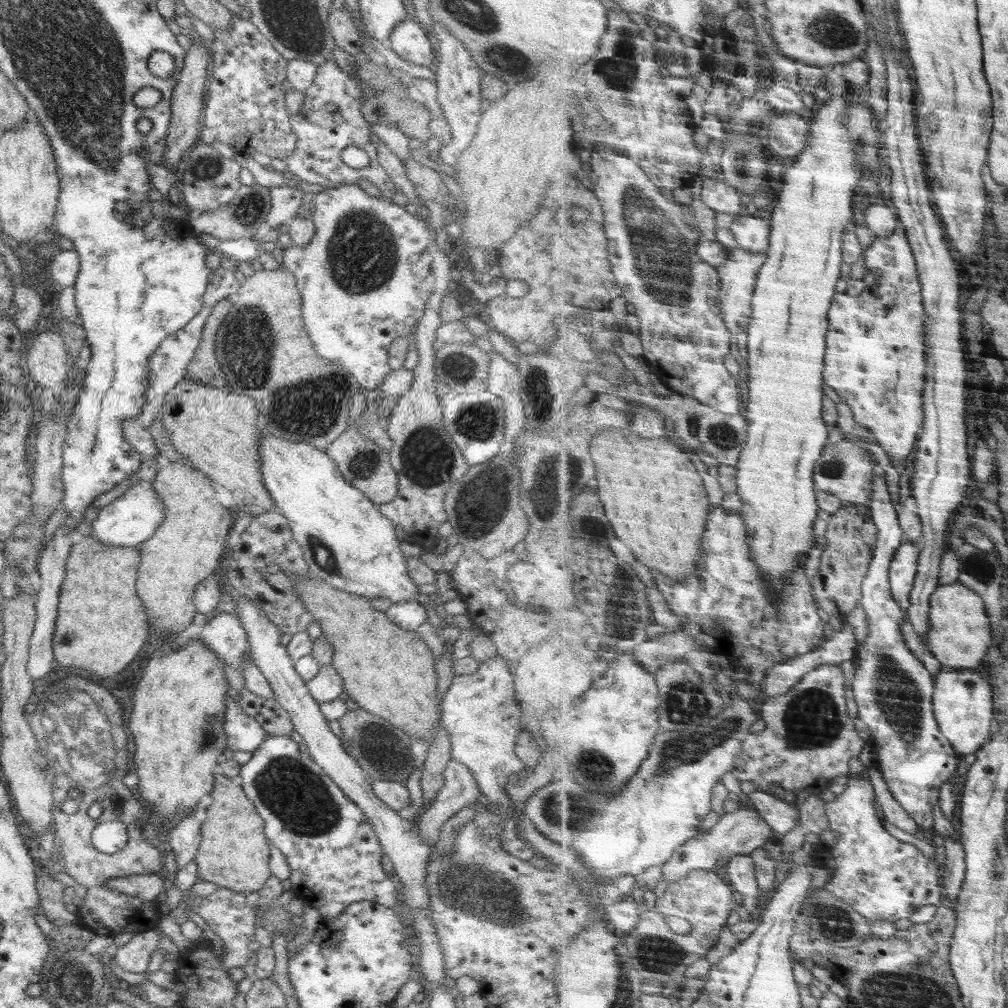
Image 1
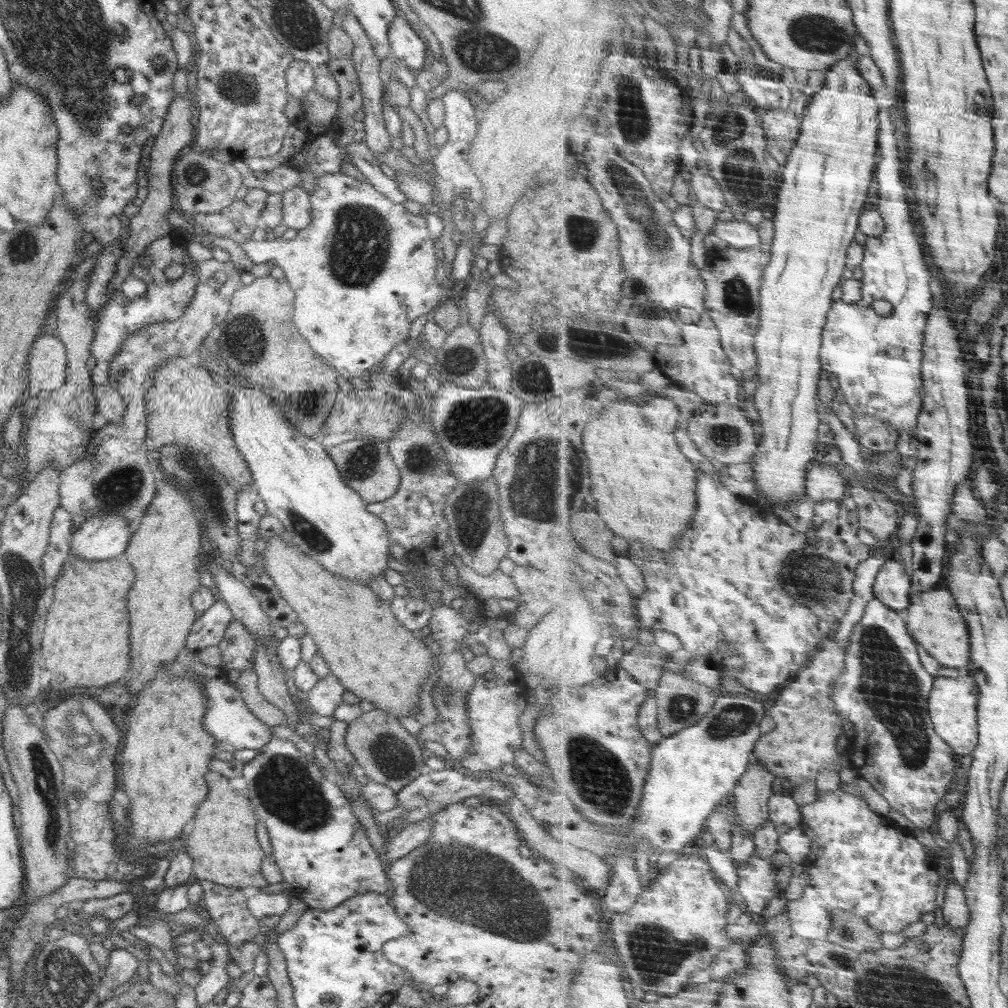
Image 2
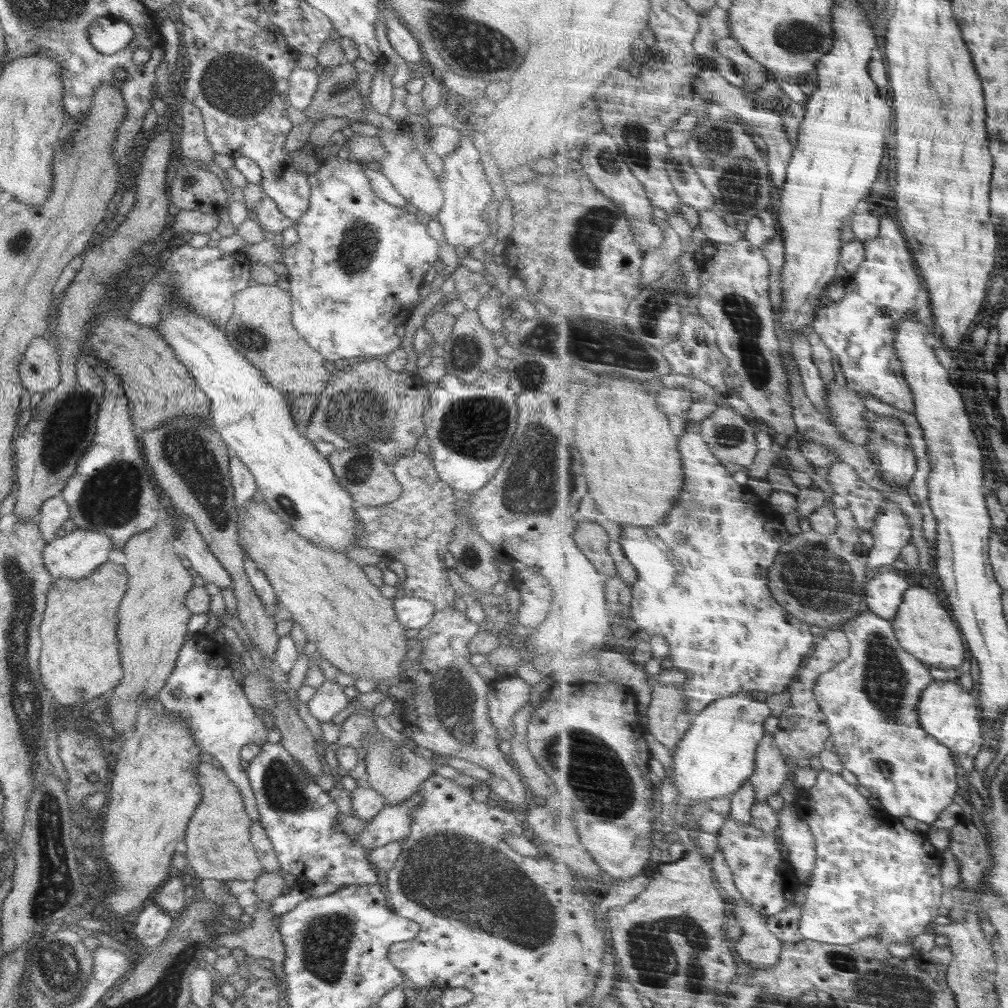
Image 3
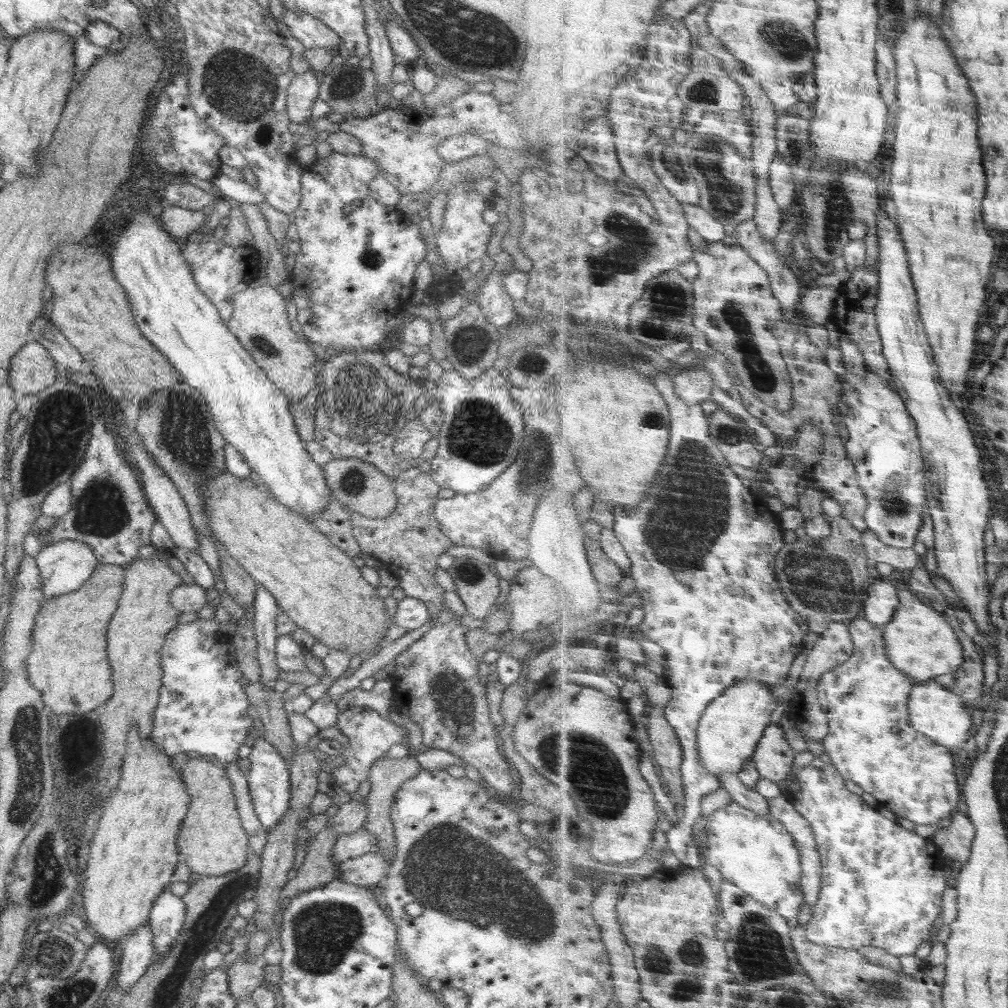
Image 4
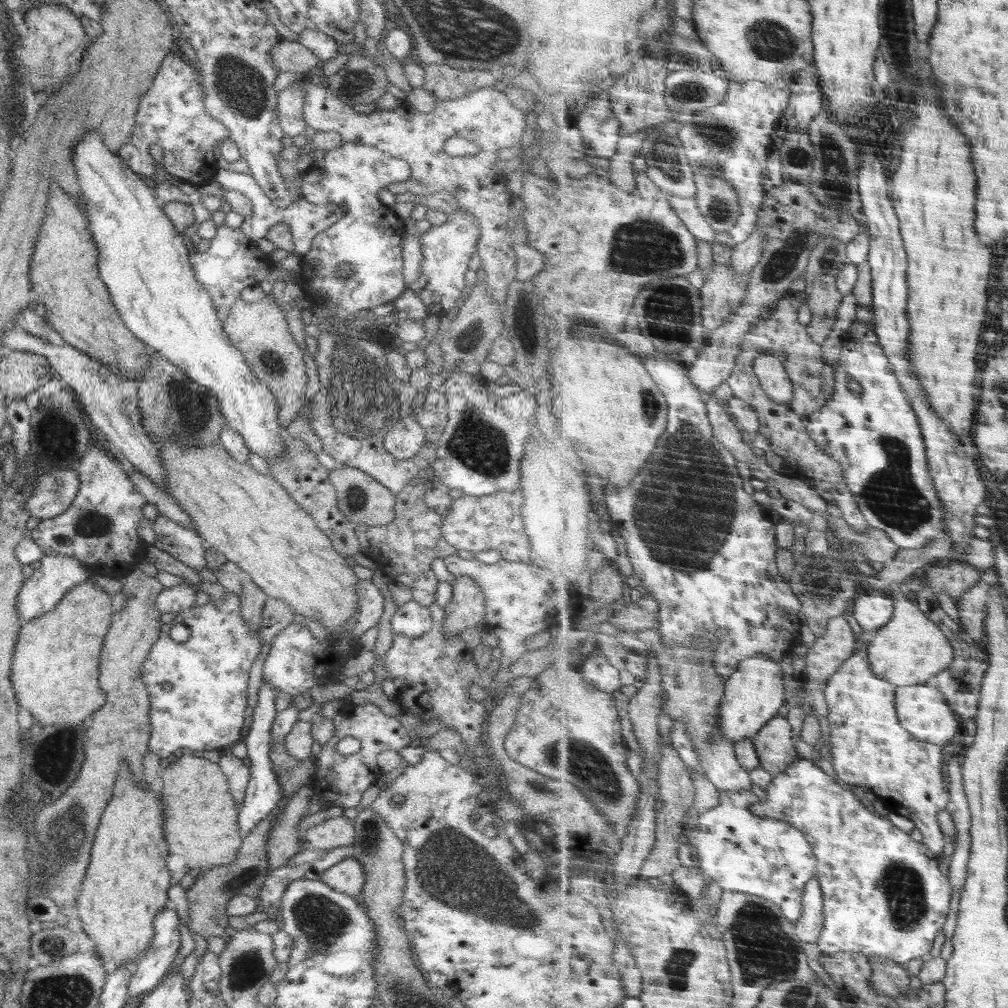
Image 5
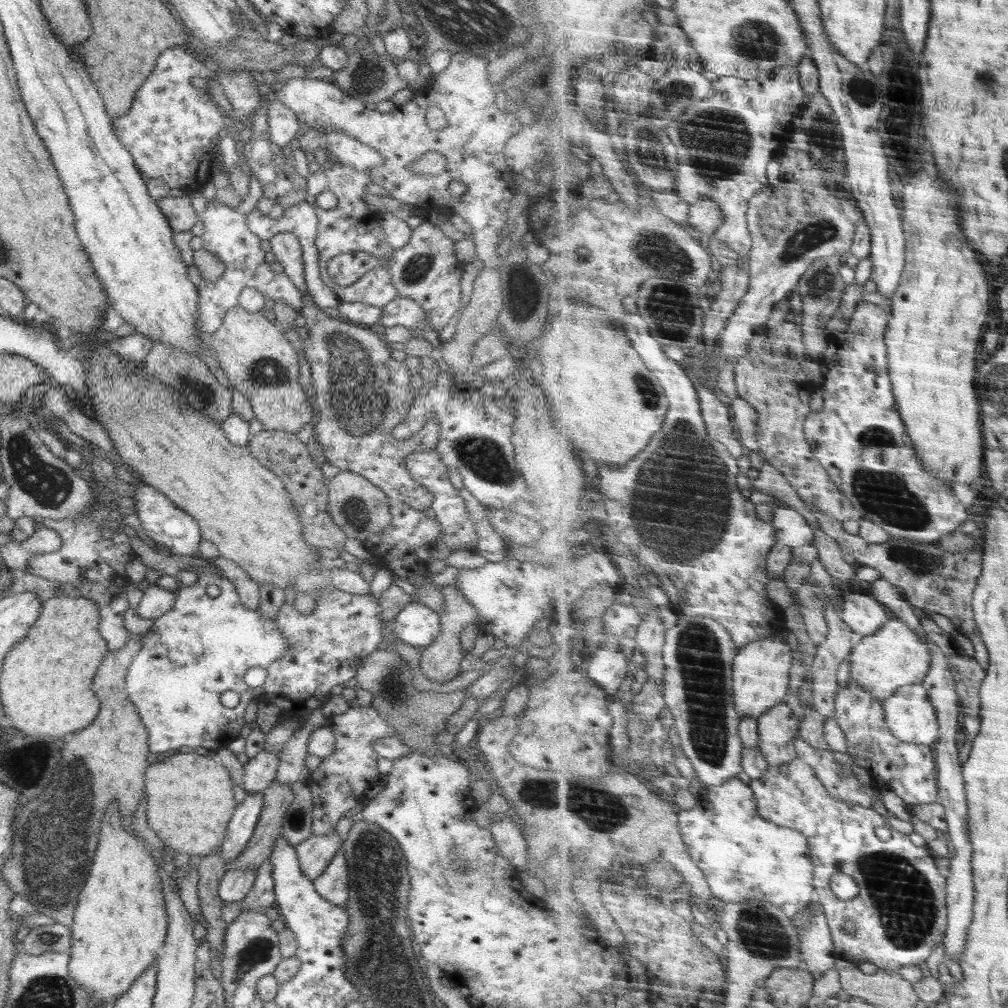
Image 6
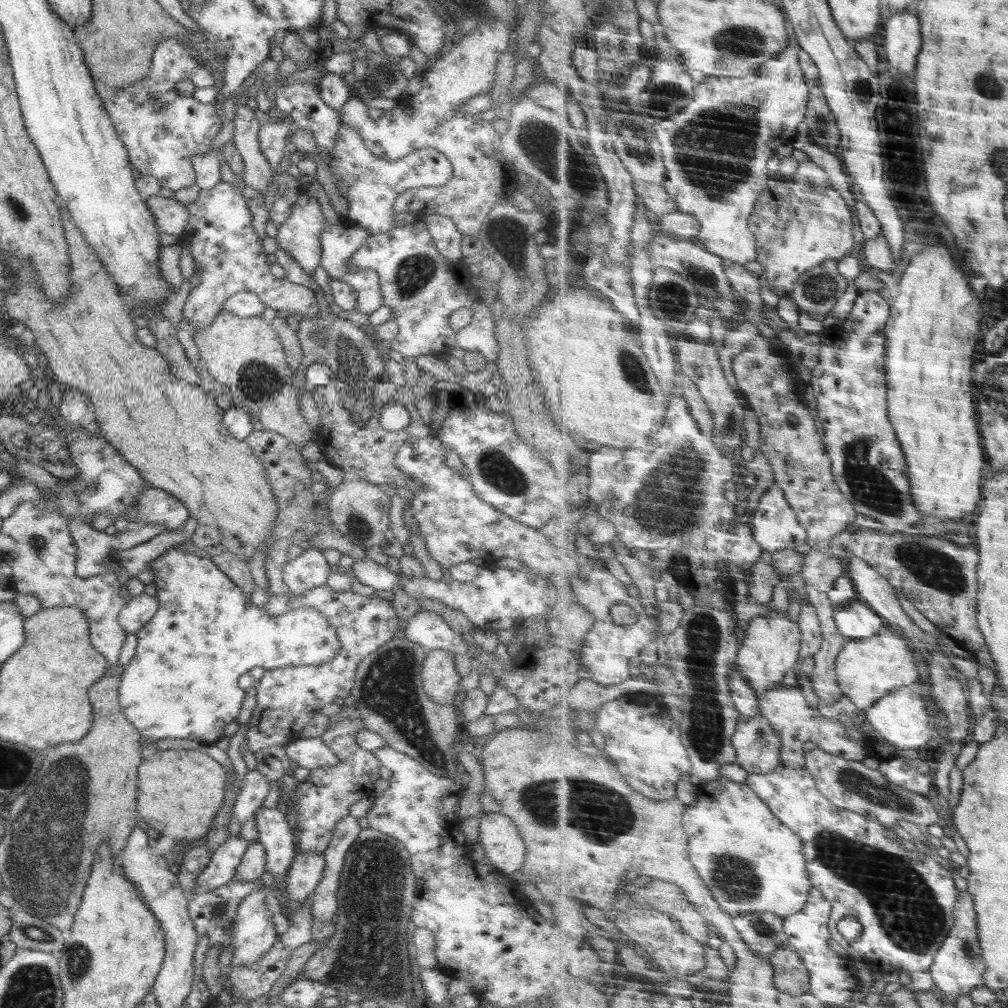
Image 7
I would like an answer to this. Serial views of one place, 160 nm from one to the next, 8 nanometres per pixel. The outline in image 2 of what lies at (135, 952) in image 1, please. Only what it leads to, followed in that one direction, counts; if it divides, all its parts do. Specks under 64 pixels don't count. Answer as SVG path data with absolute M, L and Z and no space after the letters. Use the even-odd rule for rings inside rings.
M111 948L107 969L101 977L101 982L105 987L114 990L117 985L124 984L137 973L139 961L124 949Z

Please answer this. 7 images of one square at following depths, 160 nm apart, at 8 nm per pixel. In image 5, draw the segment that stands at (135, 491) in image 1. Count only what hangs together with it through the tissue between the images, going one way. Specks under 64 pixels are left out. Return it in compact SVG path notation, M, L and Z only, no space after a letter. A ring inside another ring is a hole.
M44 555L36 566L37 570L33 572L32 577L26 578L20 594L18 594L17 613L20 618L40 618L50 612L56 604L60 602L64 594L72 588L89 580L93 575L86 569L80 561L74 559L74 556L64 555Z

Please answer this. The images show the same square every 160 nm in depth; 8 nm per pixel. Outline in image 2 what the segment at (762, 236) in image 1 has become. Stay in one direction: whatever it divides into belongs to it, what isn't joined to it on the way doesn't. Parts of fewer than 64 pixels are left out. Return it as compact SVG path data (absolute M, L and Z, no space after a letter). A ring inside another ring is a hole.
M718 218L715 224L713 234L725 240L729 245L742 249L762 245L758 228L752 223L748 223L748 220L744 222L740 222L740 220L724 222L724 220Z

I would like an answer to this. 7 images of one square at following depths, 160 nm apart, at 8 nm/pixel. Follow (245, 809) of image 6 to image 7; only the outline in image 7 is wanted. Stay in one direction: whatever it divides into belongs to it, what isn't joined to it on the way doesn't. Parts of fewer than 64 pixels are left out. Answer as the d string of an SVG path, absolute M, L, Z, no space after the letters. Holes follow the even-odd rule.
M230 836L212 854L209 863L201 870L197 878L200 892L216 890L233 880L248 845L244 837Z

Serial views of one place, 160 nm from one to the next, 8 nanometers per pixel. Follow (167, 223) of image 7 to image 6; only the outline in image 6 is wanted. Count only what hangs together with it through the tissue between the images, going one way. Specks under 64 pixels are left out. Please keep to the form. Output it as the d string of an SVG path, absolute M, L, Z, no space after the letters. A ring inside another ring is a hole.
M168 195L156 201L160 211L162 211L164 217L168 219L170 229L175 233L192 230L199 220L195 209L192 207L191 197L188 195L183 197Z

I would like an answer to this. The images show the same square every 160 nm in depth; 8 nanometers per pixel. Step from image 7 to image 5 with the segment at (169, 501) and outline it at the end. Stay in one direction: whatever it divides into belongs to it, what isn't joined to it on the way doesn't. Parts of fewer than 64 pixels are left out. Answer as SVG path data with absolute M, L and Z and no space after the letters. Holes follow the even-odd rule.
M162 513L153 522L153 529L156 533L153 546L167 552L194 571L207 568L206 542L196 531L179 525Z

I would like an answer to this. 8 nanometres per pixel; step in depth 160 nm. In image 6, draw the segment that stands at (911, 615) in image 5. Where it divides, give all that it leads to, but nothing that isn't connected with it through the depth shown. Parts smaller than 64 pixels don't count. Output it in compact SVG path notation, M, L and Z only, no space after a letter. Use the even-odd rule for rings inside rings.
M891 617L888 625L882 626L878 633L863 636L860 643L854 646L848 660L851 663L851 676L859 680L874 697L887 700L895 696L902 687L923 684L931 671L934 656L922 633L916 632L900 617Z

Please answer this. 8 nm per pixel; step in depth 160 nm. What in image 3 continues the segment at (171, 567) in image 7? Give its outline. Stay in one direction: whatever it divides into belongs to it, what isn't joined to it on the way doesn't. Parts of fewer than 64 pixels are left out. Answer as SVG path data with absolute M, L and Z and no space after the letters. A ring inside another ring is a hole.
M190 633L180 647L173 671L156 699L162 703L169 716L179 718L189 728L202 753L211 754L222 764L226 776L240 791L248 817L252 821L259 821L256 799L247 771L240 765L240 753L244 745L261 747L268 744L267 728L263 719L254 713L254 708L244 696L243 688L234 679L232 672L225 644L202 633ZM174 690L180 692L178 698L173 697Z

